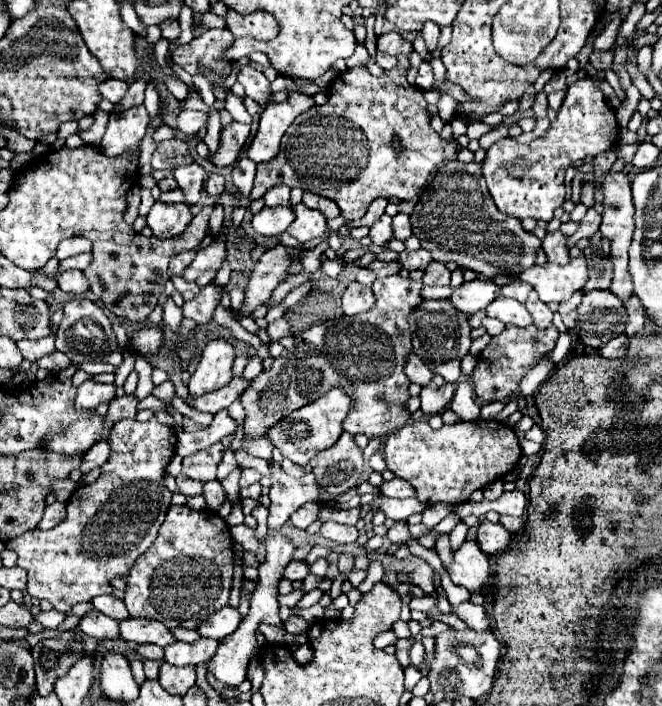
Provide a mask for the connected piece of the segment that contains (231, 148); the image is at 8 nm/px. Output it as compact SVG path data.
M233 121L231 125L225 125L221 129L219 149L213 155L209 155L207 159L217 167L225 167L225 165L235 163L235 159L237 159L241 147L245 145L247 137L249 137L249 125L237 123L237 121Z

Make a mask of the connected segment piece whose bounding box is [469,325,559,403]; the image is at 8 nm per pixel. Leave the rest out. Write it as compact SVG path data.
M507 325L507 329L493 337L491 343L485 347L487 349L487 359L481 357L479 365L473 373L473 377L469 379L477 399L481 399L483 403L491 403L491 401L509 401L513 397L517 397L517 385L523 379L523 375L535 365L535 361L551 351L555 347L555 341L559 337L559 331L555 325L549 325L547 329L539 329L535 325L529 327L515 327L515 325Z

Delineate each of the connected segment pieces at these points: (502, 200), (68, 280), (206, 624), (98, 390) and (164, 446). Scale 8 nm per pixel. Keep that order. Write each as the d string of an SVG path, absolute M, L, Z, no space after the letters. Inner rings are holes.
M585 77L585 79L575 81L569 87L569 93L567 93L555 121L539 139L531 141L529 145L519 145L513 139L507 139L503 143L495 141L487 149L487 155L483 159L483 177L487 181L489 193L499 211L513 215L517 219L533 217L537 221L551 221L555 209L561 207L561 203L565 201L567 167L573 163L581 163L587 155L595 157L597 153L603 153L617 143L615 139L617 139L619 129L615 129L615 113L611 113L611 109L607 109L605 97L603 97L601 89L595 87L595 83L597 83L595 77ZM501 147L505 151L511 147L517 147L517 157L511 157L505 161L511 163L515 173L527 171L529 177L501 177ZM521 147L525 147L523 155L519 155Z
M65 271L59 279L59 289L71 295L85 295L87 293L87 281L83 281L81 271Z
M223 607L223 609L219 609L217 613L213 613L211 617L207 617L199 627L197 627L197 633L201 635L201 637L209 637L209 639L217 639L217 641L221 641L223 637L227 637L227 635L231 635L237 627L239 627L239 613L237 613L237 609L233 609L233 607Z
M85 381L79 385L79 391L77 391L77 409L95 409L99 403L105 403L107 399L111 399L115 393L113 393L113 387L107 387L107 385L99 385L95 381Z
M155 417L149 421L119 421L111 429L109 447L111 455L109 461L101 467L101 475L95 483L77 487L73 495L67 501L67 517L63 523L49 531L31 529L11 541L5 543L7 549L17 553L17 565L27 571L27 593L35 599L47 599L51 601L53 609L67 613L73 603L91 601L97 595L111 595L113 587L109 581L113 577L127 577L131 565L137 561L141 553L145 553L151 547L151 541L155 541L159 525L163 523L163 517L167 509L171 507L171 491L165 487L165 467L175 455L177 435L171 427L159 423Z

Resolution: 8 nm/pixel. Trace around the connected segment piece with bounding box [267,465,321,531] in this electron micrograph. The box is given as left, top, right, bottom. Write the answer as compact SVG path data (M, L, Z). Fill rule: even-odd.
M281 465L271 467L271 489L269 489L269 519L267 525L271 531L277 531L289 515L309 501L319 501L319 483L313 473L303 475L301 479L293 479L283 473Z

